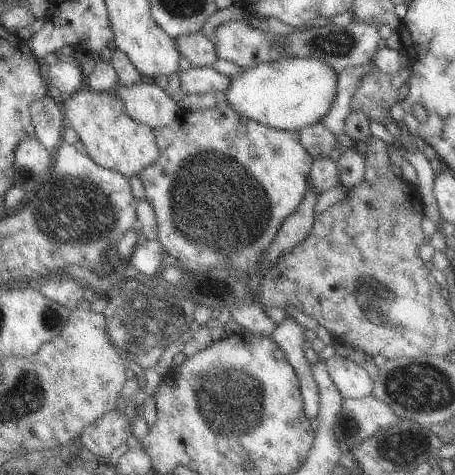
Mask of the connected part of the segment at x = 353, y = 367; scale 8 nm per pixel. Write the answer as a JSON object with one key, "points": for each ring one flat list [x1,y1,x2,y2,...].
{"points":[[333,353,325,361,331,380,344,399,362,399,374,391,374,382,367,370,357,363]]}

